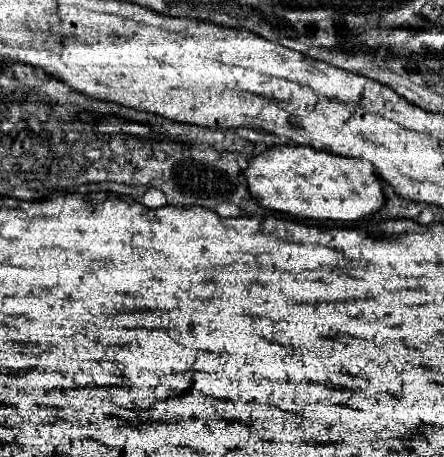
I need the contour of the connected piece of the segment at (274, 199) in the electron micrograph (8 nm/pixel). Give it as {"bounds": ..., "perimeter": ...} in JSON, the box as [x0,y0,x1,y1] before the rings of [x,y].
{"bounds":[243,147,385,221],"perimeter":[[[269,147],[249,161],[243,175],[249,193],[257,203],[305,219],[357,221],[385,205],[381,181],[367,161],[315,151],[311,147]]]}

